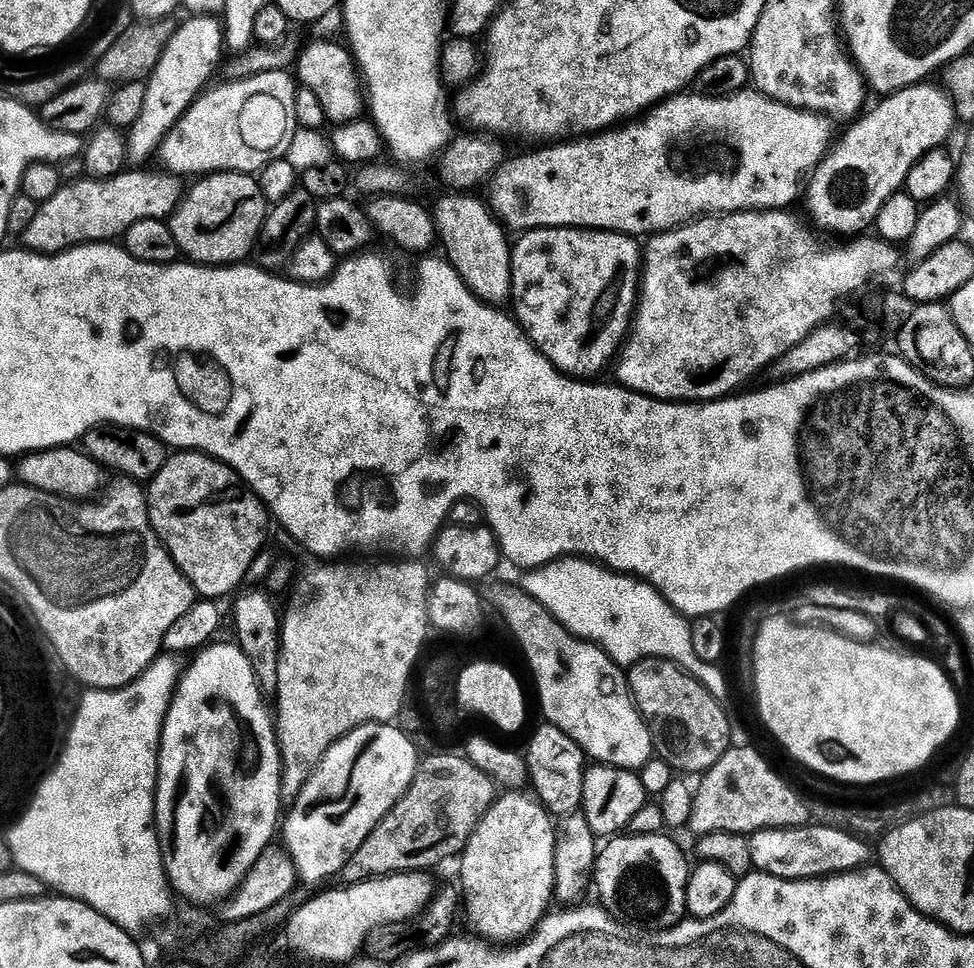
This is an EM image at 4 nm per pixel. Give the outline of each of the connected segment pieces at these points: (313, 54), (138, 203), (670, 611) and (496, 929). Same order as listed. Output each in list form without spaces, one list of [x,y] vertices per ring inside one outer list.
[[[312,44],[298,56],[299,83],[310,89],[318,102],[322,102],[322,110],[326,110],[328,124],[332,126],[350,124],[361,119],[366,112],[366,88],[362,83],[362,73],[355,56],[341,44]]]
[[[125,170],[109,180],[83,178],[77,184],[65,183],[54,198],[40,205],[34,223],[22,238],[23,247],[30,252],[54,256],[81,244],[115,241],[142,218],[168,220],[186,196],[185,181],[167,170],[144,171],[148,170]]]
[[[561,558],[559,560],[552,561],[551,564],[543,564],[540,568],[534,568],[523,573],[524,581],[522,581],[522,587],[524,591],[529,592],[535,600],[542,602],[542,606],[546,606],[546,610],[550,615],[556,619],[567,632],[571,632],[574,636],[579,636],[582,640],[587,640],[589,644],[596,644],[604,651],[614,663],[621,666],[631,666],[637,664],[639,661],[636,656],[641,656],[643,660],[650,660],[651,657],[648,652],[660,652],[657,657],[658,660],[670,660],[673,664],[677,664],[678,667],[683,668],[688,675],[693,676],[697,682],[702,685],[706,690],[710,690],[710,694],[715,698],[717,702],[722,705],[727,705],[729,703],[728,699],[731,698],[732,692],[728,689],[728,680],[724,677],[723,667],[720,664],[707,664],[702,662],[698,658],[698,654],[694,654],[694,642],[690,642],[690,634],[692,629],[690,627],[689,621],[685,617],[681,616],[651,584],[639,579],[633,578],[627,574],[621,574],[615,570],[609,570],[607,567],[601,566],[599,563],[593,562],[588,558]]]
[[[508,792],[493,803],[468,839],[468,845],[458,860],[468,920],[476,927],[475,935],[492,946],[512,946],[531,936],[549,911],[548,903],[553,903],[556,890],[554,858],[557,825],[539,799],[530,800],[522,795],[520,792]]]

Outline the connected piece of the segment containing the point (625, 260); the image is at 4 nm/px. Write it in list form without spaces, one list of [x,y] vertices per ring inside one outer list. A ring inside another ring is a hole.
[[[536,228],[533,232],[525,232],[519,237],[520,240],[515,241],[514,247],[512,248],[512,295],[514,299],[514,304],[516,300],[516,312],[514,311],[515,319],[518,321],[521,328],[524,329],[524,332],[528,335],[529,340],[532,341],[532,345],[542,353],[545,358],[552,363],[559,372],[564,373],[565,376],[569,378],[600,378],[604,372],[604,367],[608,363],[615,361],[617,359],[618,353],[621,351],[622,345],[629,339],[630,336],[630,325],[634,320],[634,313],[638,308],[638,293],[642,288],[642,244],[639,239],[633,238],[631,236],[626,236],[622,232],[601,232],[599,230],[593,230],[591,228]]]

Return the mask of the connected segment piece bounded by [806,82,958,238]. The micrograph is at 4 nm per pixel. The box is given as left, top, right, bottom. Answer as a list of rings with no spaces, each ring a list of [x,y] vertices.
[[[914,84],[883,97],[876,109],[865,111],[851,125],[840,145],[829,151],[806,184],[808,212],[824,232],[856,238],[871,229],[878,210],[907,185],[913,166],[930,150],[947,145],[952,127],[958,124],[956,110],[943,87]]]

